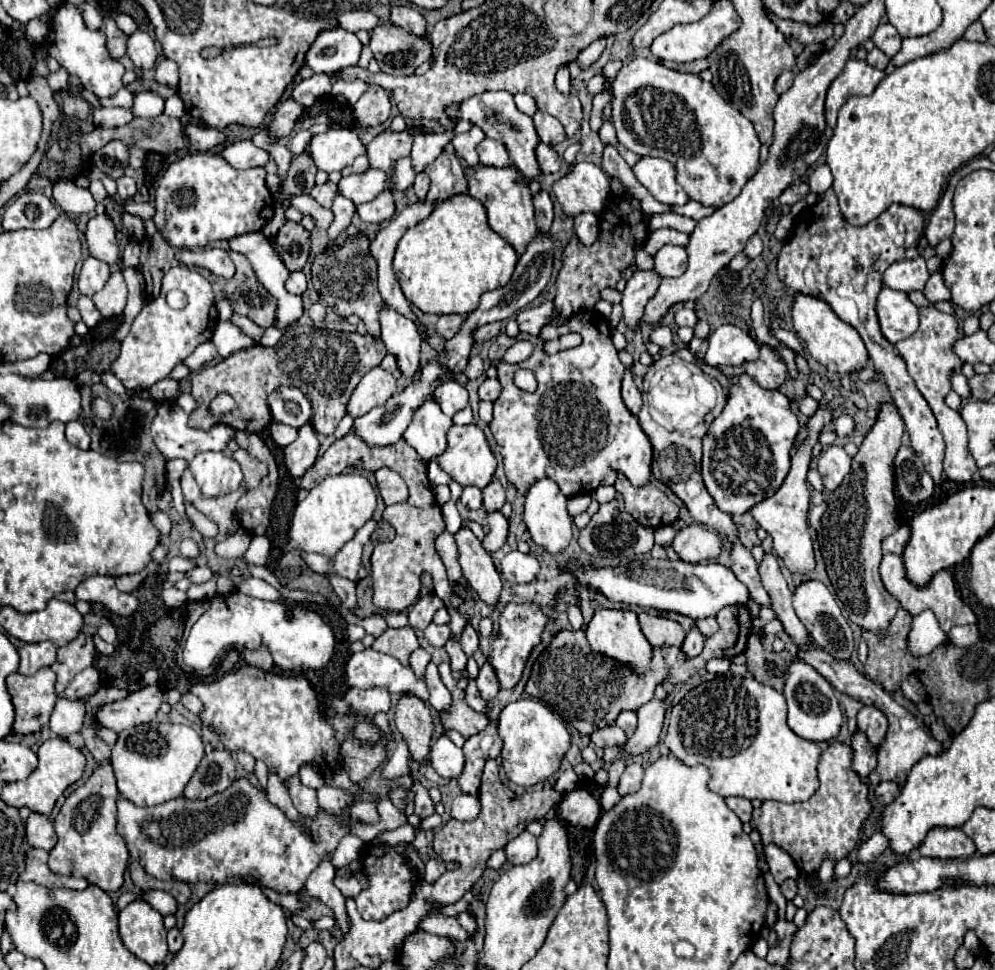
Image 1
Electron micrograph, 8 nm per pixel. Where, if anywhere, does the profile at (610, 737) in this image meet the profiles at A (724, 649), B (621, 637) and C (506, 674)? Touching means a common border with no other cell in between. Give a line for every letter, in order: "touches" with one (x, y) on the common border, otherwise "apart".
A: touches (601, 727)
B: apart
C: apart

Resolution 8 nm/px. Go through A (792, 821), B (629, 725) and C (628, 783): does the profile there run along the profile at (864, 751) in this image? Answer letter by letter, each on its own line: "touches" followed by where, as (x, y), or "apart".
A: touches (852, 760)
B: apart
C: apart

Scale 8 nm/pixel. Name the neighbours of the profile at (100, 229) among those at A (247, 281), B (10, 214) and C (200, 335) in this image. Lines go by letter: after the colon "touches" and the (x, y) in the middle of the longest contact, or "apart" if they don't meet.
A: apart
B: apart
C: apart

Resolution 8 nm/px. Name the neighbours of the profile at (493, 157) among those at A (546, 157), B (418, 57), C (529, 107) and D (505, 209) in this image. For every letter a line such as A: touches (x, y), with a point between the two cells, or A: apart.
A: apart
B: apart
C: apart
D: touches (494, 166)

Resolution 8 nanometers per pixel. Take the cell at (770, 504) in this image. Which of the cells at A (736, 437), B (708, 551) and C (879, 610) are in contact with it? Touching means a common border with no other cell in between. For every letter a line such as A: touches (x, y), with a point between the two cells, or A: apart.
A: touches (780, 484)
B: apart
C: touches (807, 519)

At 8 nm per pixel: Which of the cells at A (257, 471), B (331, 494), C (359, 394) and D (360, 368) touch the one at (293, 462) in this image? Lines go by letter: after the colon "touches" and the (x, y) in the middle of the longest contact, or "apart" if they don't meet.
A: apart
B: apart
C: apart
D: touches (313, 427)

